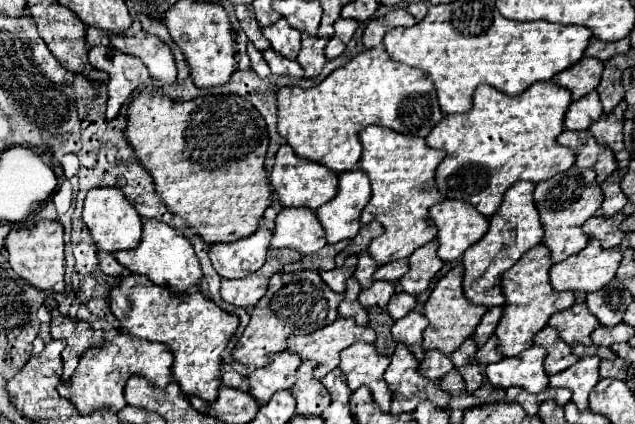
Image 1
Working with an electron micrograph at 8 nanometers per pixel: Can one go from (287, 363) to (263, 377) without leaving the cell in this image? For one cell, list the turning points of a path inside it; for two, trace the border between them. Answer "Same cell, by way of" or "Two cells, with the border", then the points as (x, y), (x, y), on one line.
Same cell, by way of (276, 377)

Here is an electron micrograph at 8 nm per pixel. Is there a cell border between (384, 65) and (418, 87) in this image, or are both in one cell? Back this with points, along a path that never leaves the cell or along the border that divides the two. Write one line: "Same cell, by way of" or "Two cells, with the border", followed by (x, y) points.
Same cell, by way of (395, 75), (405, 83), (411, 87)

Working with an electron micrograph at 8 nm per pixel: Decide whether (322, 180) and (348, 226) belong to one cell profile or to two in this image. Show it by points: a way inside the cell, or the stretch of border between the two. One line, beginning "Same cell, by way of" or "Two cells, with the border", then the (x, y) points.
Two cells, with the border (316, 211), (320, 206), (323, 206), (336, 196), (338, 174)

